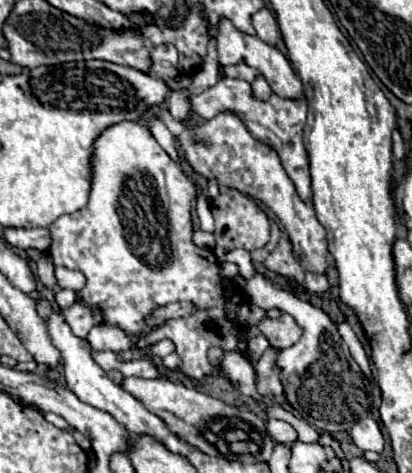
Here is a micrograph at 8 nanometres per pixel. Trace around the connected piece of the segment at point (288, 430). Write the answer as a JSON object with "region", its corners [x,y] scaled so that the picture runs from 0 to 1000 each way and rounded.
{"region":[[[648,886],[648,915],[672,932],[672,937],[711,937],[721,932],[721,911],[677,886]]]}

